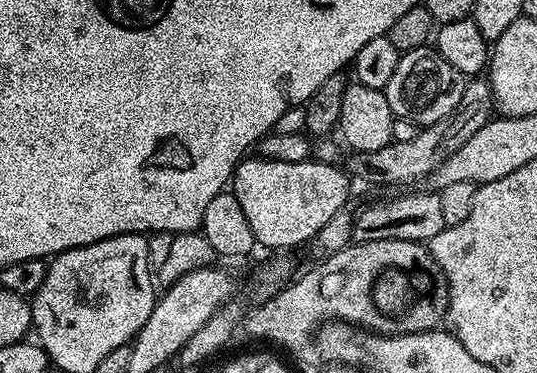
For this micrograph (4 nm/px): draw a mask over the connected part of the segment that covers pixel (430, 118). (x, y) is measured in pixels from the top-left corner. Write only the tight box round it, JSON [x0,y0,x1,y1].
[383,47,465,127]

